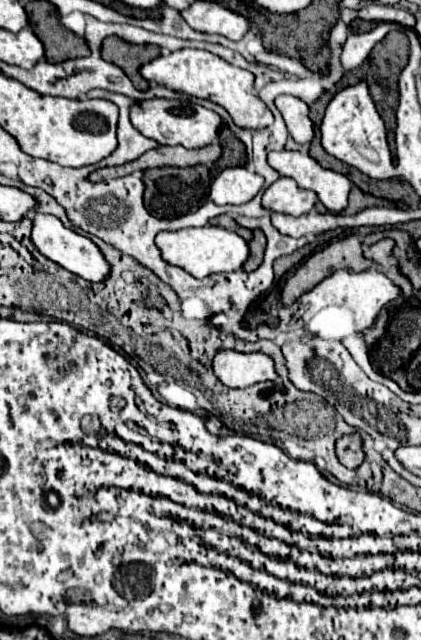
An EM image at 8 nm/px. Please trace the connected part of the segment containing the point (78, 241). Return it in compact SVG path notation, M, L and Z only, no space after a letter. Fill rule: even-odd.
M35 213L35 219L33 219L33 231L31 231L31 239L35 243L35 247L47 257L51 259L53 263L65 267L67 271L87 279L87 281L93 281L93 283L99 283L99 281L105 281L109 275L111 275L111 265L107 263L107 259L103 257L101 249L85 235L77 233L75 229L69 229L65 227L55 215L45 215L45 213Z

